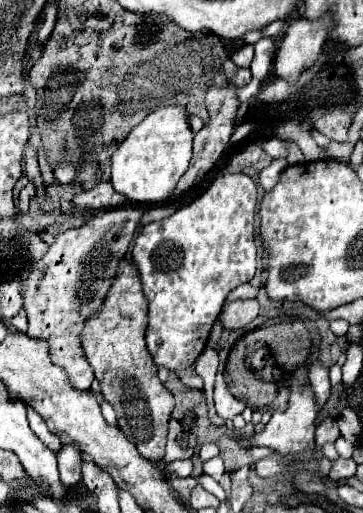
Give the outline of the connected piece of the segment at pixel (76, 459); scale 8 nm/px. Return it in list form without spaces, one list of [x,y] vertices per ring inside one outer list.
[[[63,446],[63,450],[57,452],[57,462],[59,462],[59,474],[61,474],[61,484],[63,488],[73,488],[81,480],[81,464],[83,458],[79,450],[71,446]]]

